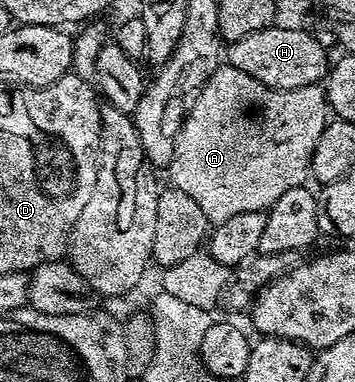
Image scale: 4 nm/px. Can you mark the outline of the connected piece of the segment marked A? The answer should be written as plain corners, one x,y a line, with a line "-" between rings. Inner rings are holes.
219,65
212,73
212,77
202,87
200,97
196,97
196,105
186,115
182,131
178,134
174,156
168,168
169,174
174,174
173,186
184,189
193,200
196,200
211,224
223,223
228,217
245,211
261,211
268,209
278,200
280,193
293,187
303,186
307,182
312,149
316,149
316,141
320,141
320,133
324,133
328,122
328,104
325,90
318,83
305,83
302,87
272,87
262,82
257,75
249,75
238,67

